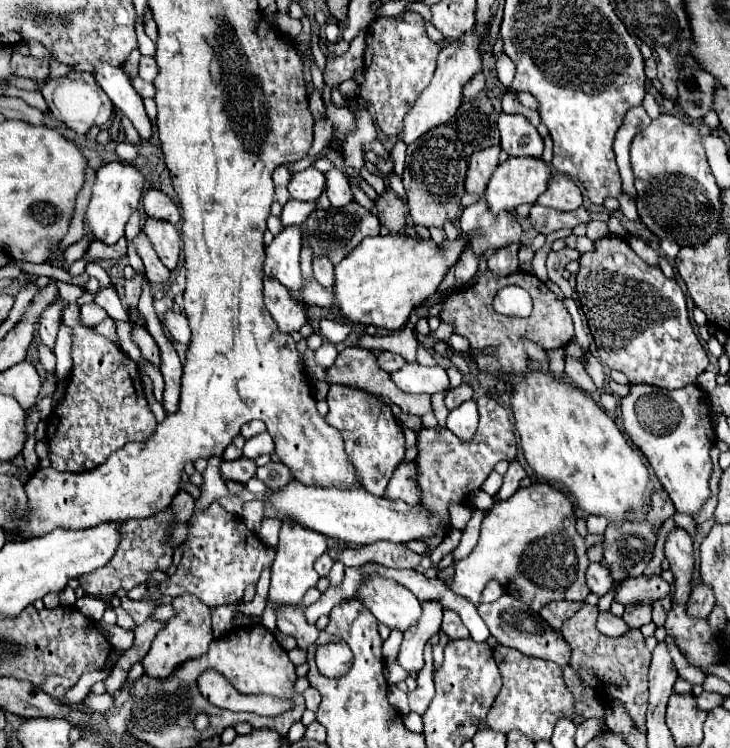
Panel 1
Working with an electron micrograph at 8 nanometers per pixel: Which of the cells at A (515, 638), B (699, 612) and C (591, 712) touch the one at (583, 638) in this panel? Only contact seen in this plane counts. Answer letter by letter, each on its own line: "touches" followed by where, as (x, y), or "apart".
A: touches (568, 646)
B: apart
C: touches (582, 680)

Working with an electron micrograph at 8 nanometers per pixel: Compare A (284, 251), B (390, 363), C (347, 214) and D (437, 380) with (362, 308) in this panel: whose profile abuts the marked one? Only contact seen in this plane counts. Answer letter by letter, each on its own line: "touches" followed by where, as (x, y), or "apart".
A: touches (300, 290)
B: apart
C: touches (356, 246)
D: apart

